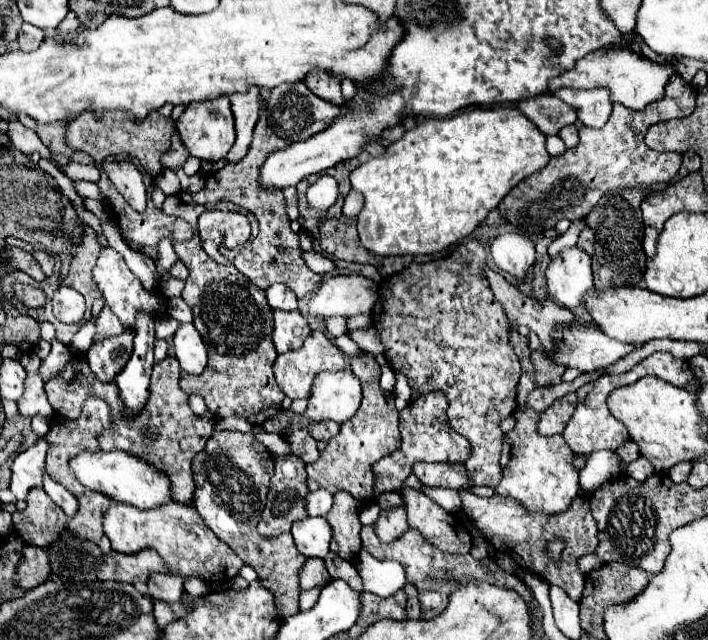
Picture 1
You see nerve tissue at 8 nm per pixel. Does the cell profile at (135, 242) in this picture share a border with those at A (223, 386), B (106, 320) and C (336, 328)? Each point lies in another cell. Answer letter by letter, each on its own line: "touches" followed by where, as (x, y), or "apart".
A: touches (185, 240)
B: apart
C: apart

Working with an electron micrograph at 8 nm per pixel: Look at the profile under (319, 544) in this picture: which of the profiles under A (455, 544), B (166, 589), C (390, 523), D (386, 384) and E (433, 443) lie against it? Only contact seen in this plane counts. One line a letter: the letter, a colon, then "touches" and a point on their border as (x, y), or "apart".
A: apart
B: apart
C: apart
D: apart
E: apart

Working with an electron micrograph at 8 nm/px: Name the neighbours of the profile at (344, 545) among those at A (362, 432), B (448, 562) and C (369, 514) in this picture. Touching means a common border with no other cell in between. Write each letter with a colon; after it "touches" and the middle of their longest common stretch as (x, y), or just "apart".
A: touches (350, 494)
B: touches (359, 535)
C: touches (358, 516)

